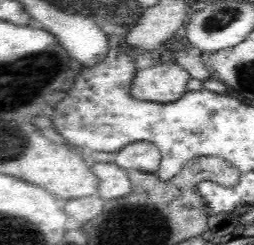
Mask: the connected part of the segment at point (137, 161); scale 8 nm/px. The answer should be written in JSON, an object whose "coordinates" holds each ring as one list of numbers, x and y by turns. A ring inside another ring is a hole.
{"coordinates":[[148,142,130,144,115,154,114,162,126,170,155,173,159,169,160,153,156,146]]}

